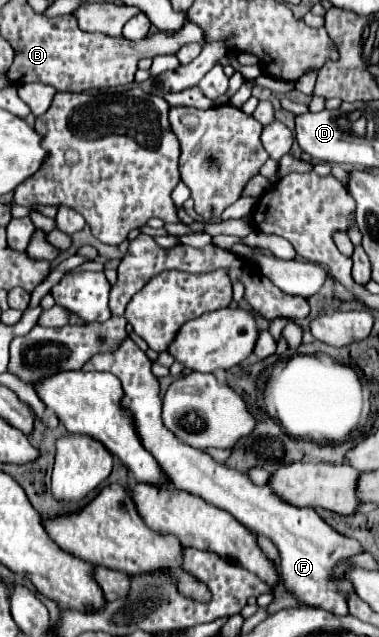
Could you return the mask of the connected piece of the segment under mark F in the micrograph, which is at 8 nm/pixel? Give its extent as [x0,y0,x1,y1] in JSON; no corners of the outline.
[82,336,362,615]

